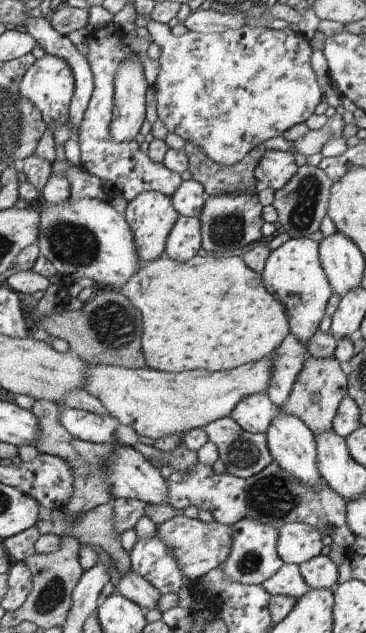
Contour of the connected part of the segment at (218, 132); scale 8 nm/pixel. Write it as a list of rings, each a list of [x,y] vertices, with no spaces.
[[[149,20],[146,26],[152,41],[159,46],[160,56],[157,58],[159,62],[159,74],[155,78],[155,95],[157,102],[157,114],[159,120],[163,122],[169,133],[181,136],[186,142],[197,145],[205,152],[208,159],[223,166],[233,166],[237,162],[241,162],[253,148],[257,148],[266,140],[278,136],[282,136],[289,128],[305,123],[315,112],[321,101],[322,93],[317,82],[315,70],[311,66],[312,48],[309,42],[309,35],[299,32],[293,32],[290,28],[285,30],[273,30],[270,28],[251,28],[251,26],[243,26],[235,29],[228,29],[221,33],[195,33],[187,32],[183,36],[174,36],[168,25],[159,24]]]

